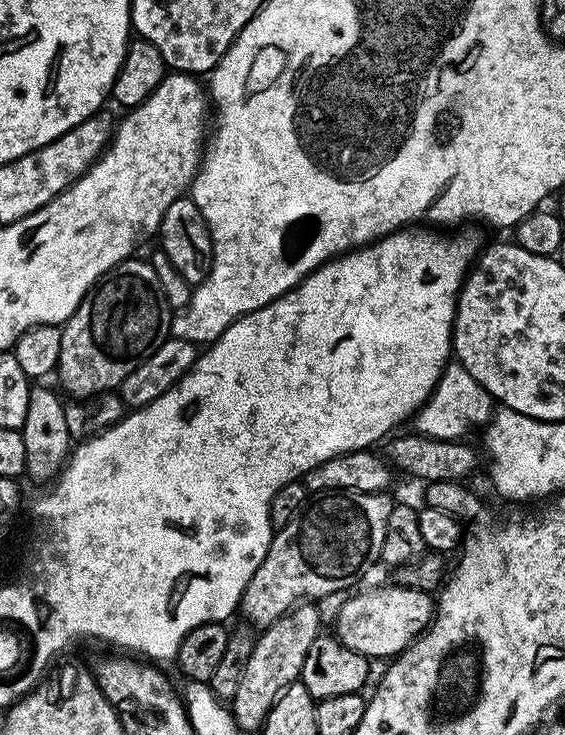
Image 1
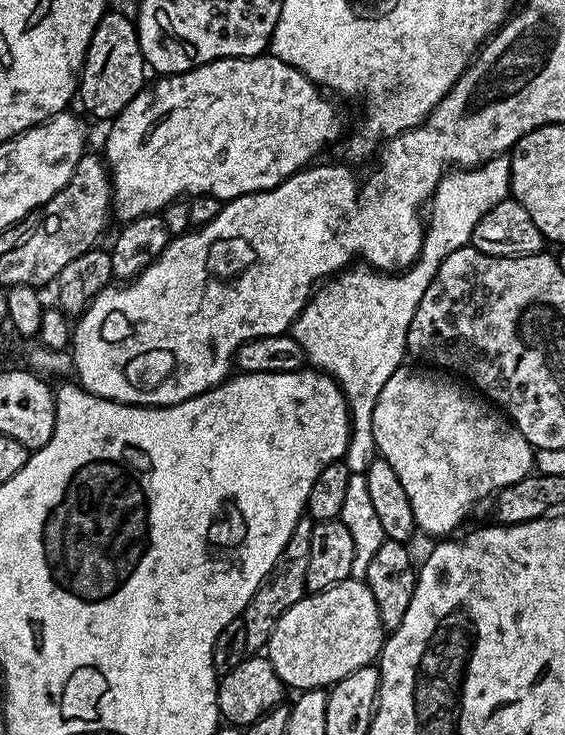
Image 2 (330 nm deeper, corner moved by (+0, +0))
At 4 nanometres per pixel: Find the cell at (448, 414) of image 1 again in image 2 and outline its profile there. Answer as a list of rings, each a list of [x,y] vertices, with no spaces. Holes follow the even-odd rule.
[[[408,367],[394,370],[386,386],[382,386],[382,394],[378,394],[378,406],[374,406],[376,451],[390,462],[390,466],[394,466],[394,474],[398,474],[402,481],[406,498],[410,498],[410,506],[414,510],[417,529],[428,536],[448,538],[475,510],[479,500],[495,497],[503,488],[533,471],[534,449],[503,411],[497,410],[483,395],[477,394],[455,375],[427,367]]]

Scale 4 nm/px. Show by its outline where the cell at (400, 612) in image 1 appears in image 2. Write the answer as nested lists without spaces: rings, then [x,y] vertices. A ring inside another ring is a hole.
[[[349,578],[321,592],[308,592],[301,600],[294,602],[294,606],[290,606],[290,610],[278,618],[270,634],[266,659],[274,666],[274,674],[278,674],[278,678],[289,689],[324,690],[346,678],[346,674],[369,667],[379,657],[385,639],[386,629],[378,614],[378,602],[374,602],[374,594],[370,594],[364,580]]]

